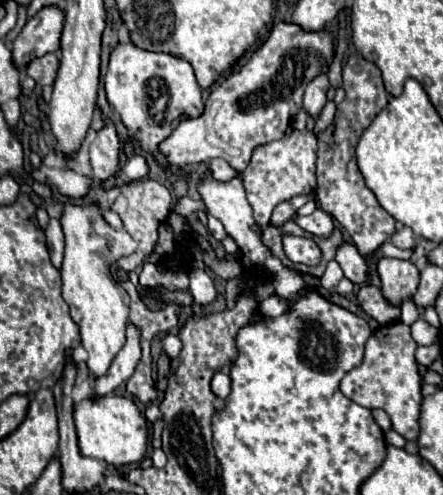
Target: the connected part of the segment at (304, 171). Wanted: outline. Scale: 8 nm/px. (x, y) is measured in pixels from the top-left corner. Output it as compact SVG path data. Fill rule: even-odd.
M293 130L291 134L273 140L269 144L261 144L259 148L255 148L251 162L245 170L237 171L229 165L225 160L211 160L209 169L213 178L227 182L234 176L243 176L245 182L245 190L247 190L247 198L249 204L253 208L255 214L255 222L263 228L269 224L271 212L279 202L285 202L293 196L305 196L311 194L317 180L315 180L315 160L317 160L317 138L311 130Z

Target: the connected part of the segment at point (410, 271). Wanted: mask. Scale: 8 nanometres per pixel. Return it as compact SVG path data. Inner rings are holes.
M381 258L377 270L381 276L381 292L389 304L401 306L413 298L419 284L419 270L409 260Z

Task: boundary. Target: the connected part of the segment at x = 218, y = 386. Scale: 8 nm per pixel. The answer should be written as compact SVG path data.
M217 372L215 378L213 378L213 382L211 382L211 388L213 388L213 392L219 398L227 398L229 392L231 392L231 378L225 376L225 374L221 374L221 372Z

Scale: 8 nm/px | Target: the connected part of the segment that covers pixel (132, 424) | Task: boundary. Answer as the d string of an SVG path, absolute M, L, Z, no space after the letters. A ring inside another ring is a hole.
M101 396L87 398L73 404L73 420L77 428L77 442L81 456L97 458L113 466L141 462L147 450L147 428L145 418L131 398L125 396Z

